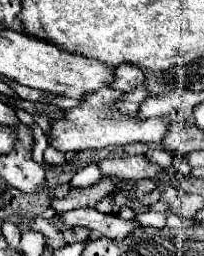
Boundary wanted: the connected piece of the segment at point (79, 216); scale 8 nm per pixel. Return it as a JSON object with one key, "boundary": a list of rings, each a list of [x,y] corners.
{"boundary":[[[73,209],[63,213],[63,219],[67,225],[83,225],[89,231],[93,231],[99,237],[109,237],[109,239],[123,239],[135,229],[143,227],[137,219],[121,219],[117,213],[105,215],[95,209]]]}

